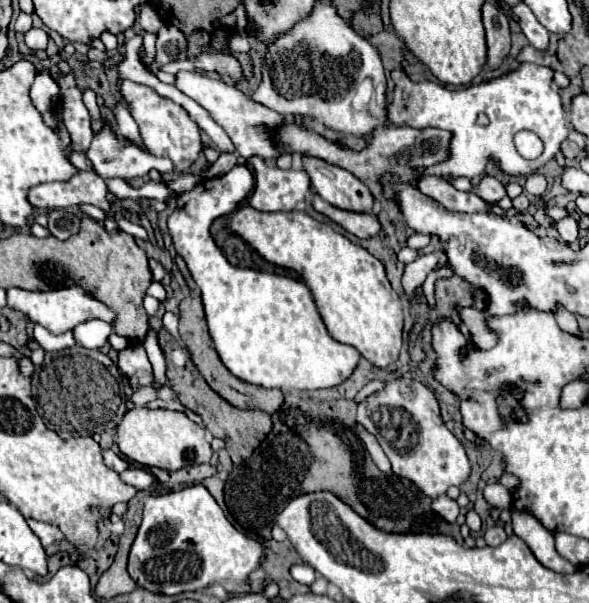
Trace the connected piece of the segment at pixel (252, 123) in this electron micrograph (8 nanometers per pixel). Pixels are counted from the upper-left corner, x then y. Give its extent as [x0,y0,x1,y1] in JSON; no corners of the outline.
[175,71,289,161]

